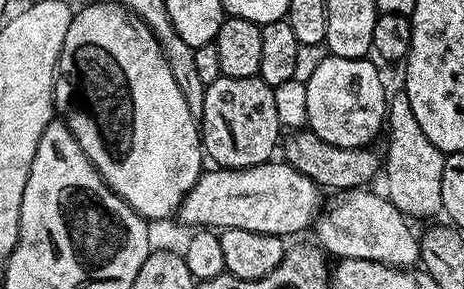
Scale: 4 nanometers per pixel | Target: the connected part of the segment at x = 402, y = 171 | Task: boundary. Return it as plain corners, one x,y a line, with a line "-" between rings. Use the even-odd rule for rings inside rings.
397,90
397,93
390,95
387,102
385,126
387,134
389,130
389,140
383,158
383,176
387,178
385,192
389,201
395,204
401,213
409,218
415,218
415,216
429,218
436,213
439,214
442,211
442,176
446,155
444,151
435,147
435,144
431,143
431,140
424,135
423,128
420,127
415,114
411,111
410,100
403,90

